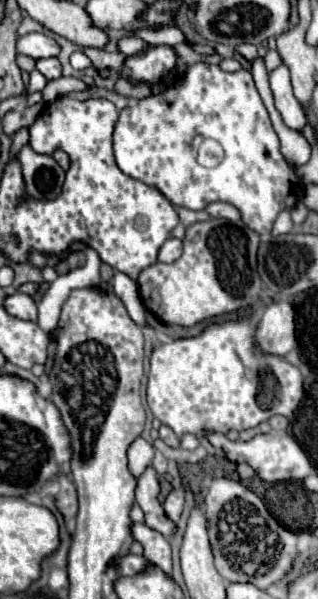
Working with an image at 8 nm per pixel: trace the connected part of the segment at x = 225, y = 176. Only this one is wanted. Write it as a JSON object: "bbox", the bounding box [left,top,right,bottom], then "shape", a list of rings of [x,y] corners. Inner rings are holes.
{"bbox":[114,63,300,235],"shape":[[[194,63],[174,77],[164,91],[122,109],[114,125],[114,157],[122,173],[142,181],[144,185],[156,187],[176,207],[198,211],[214,201],[232,203],[240,211],[242,221],[260,235],[268,235],[272,231],[280,211],[292,209],[298,203],[300,179],[296,177],[294,167],[284,161],[278,137],[272,129],[262,97],[258,95],[252,73],[244,69],[226,73],[218,69],[218,65]],[[204,139],[214,139],[224,149],[224,159],[212,169],[206,169],[196,161],[198,147]]]}

